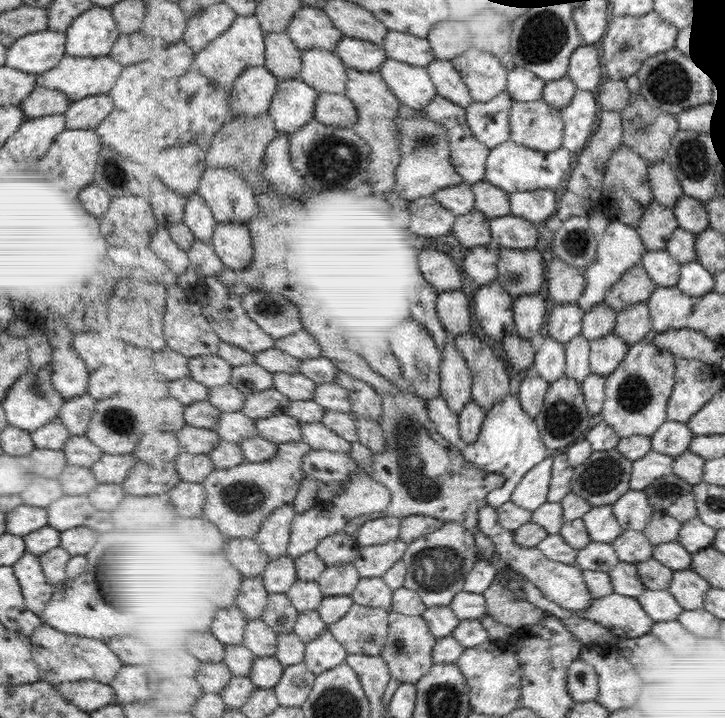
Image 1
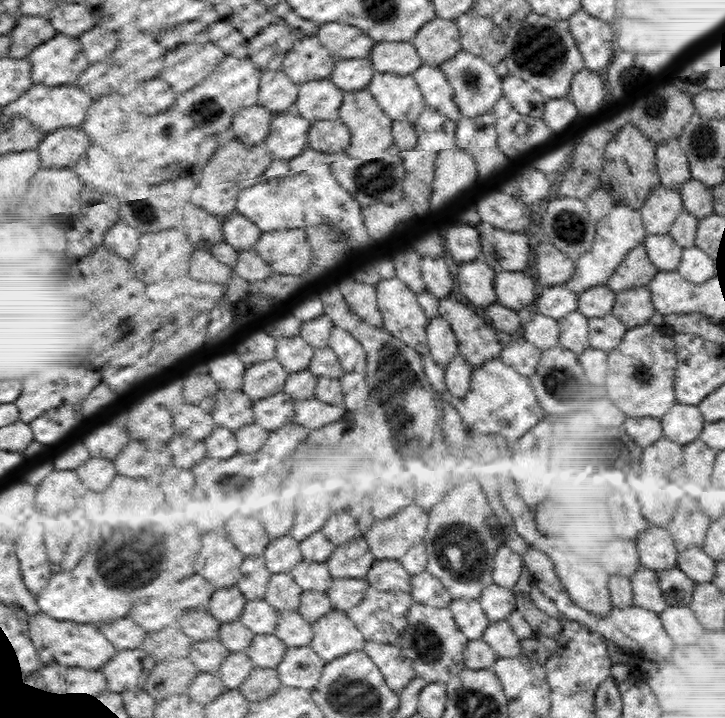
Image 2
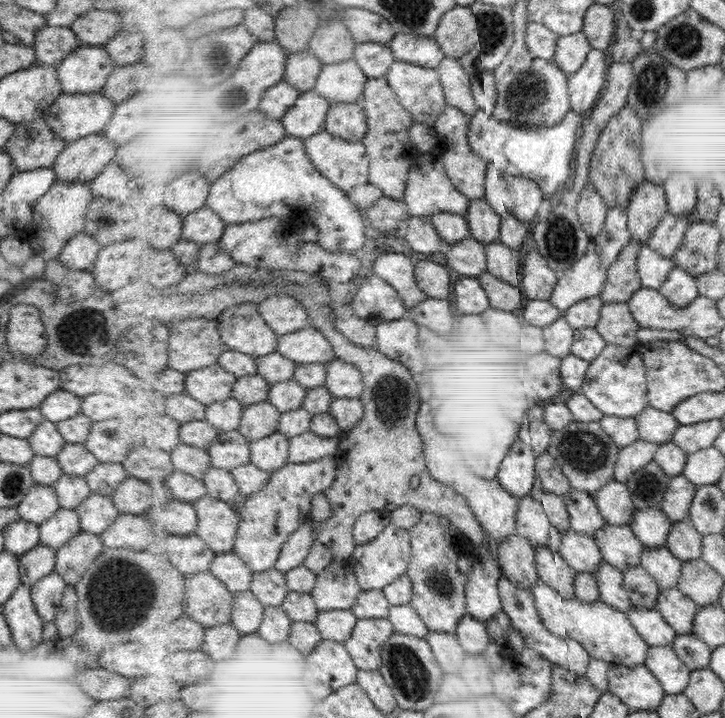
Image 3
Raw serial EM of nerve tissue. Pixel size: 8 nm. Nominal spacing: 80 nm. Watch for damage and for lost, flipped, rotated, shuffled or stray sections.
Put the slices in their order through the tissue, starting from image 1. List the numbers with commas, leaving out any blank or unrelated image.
1, 2, 3

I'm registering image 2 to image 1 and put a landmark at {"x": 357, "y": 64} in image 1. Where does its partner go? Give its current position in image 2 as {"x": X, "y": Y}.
{"x": 351, "y": 85}

